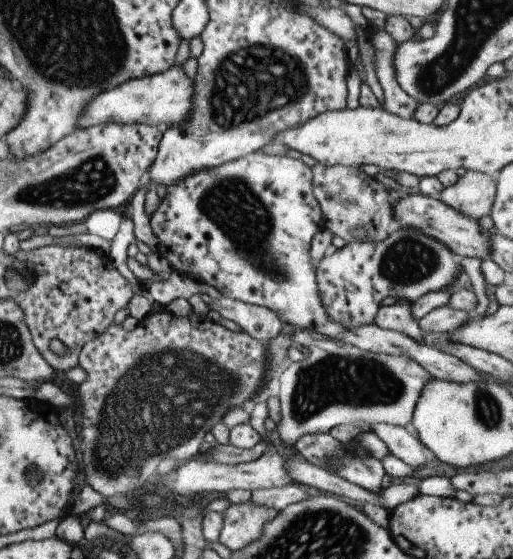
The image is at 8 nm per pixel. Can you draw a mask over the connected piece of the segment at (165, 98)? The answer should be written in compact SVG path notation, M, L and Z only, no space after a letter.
M182 64L171 66L164 72L127 80L108 90L99 92L99 95L90 98L85 104L77 120L77 128L83 129L106 123L142 123L161 127L181 123L187 119L191 111L190 99L193 91L193 80L190 81L182 74L181 67Z

